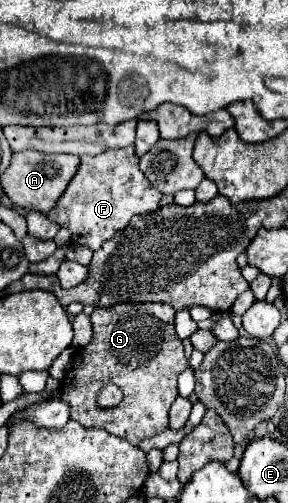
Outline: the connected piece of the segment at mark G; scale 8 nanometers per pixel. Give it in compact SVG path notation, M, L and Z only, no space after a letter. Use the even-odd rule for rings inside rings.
M121 303L109 309L95 309L91 315L91 323L91 343L77 349L73 367L61 381L63 399L71 403L71 419L77 419L83 427L103 427L111 431L111 435L127 439L131 445L167 431L169 407L177 397L177 375L189 367L189 361L183 353L183 341L175 333L175 309L163 303ZM107 383L113 383L123 391L121 405L111 409L97 405L97 395Z

